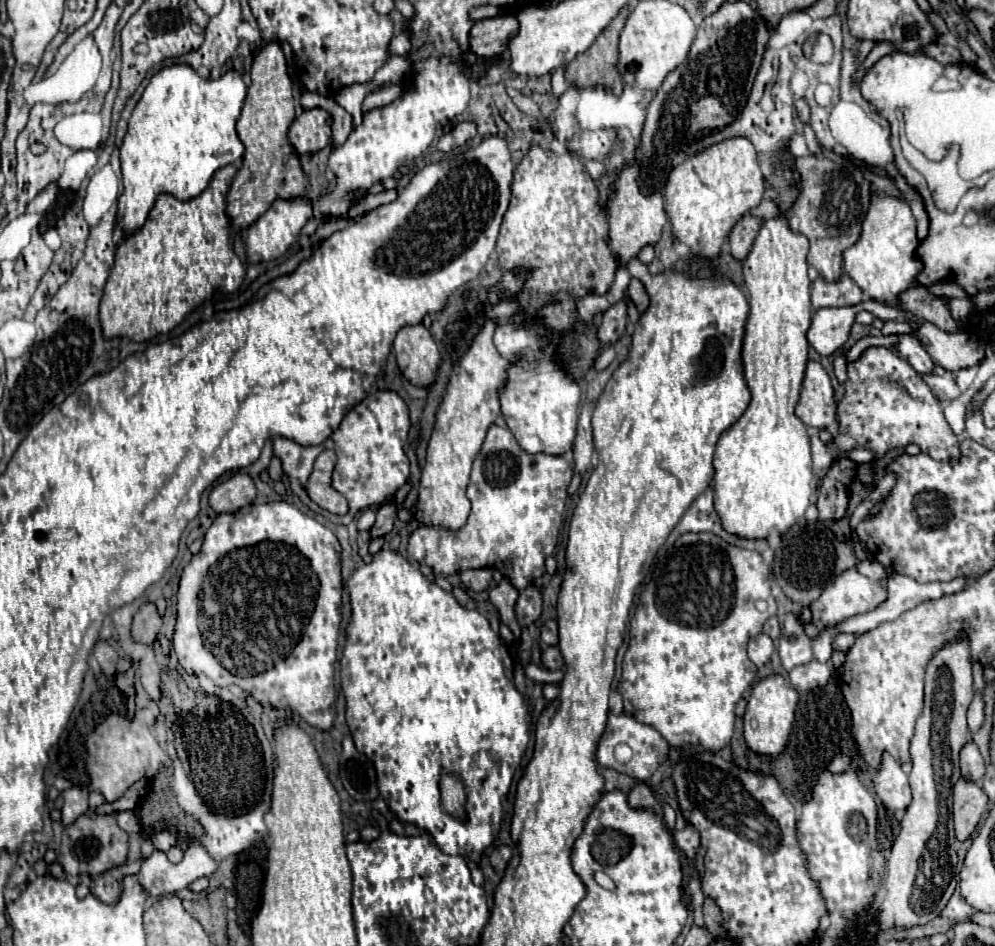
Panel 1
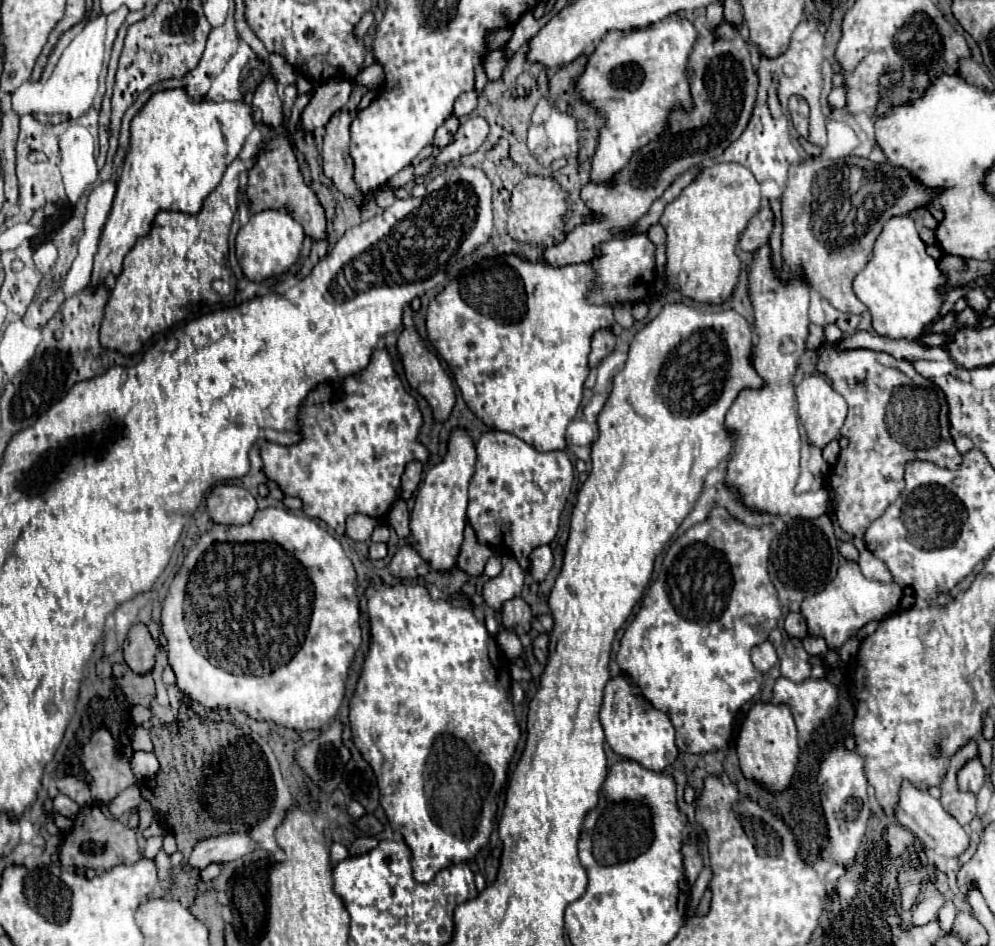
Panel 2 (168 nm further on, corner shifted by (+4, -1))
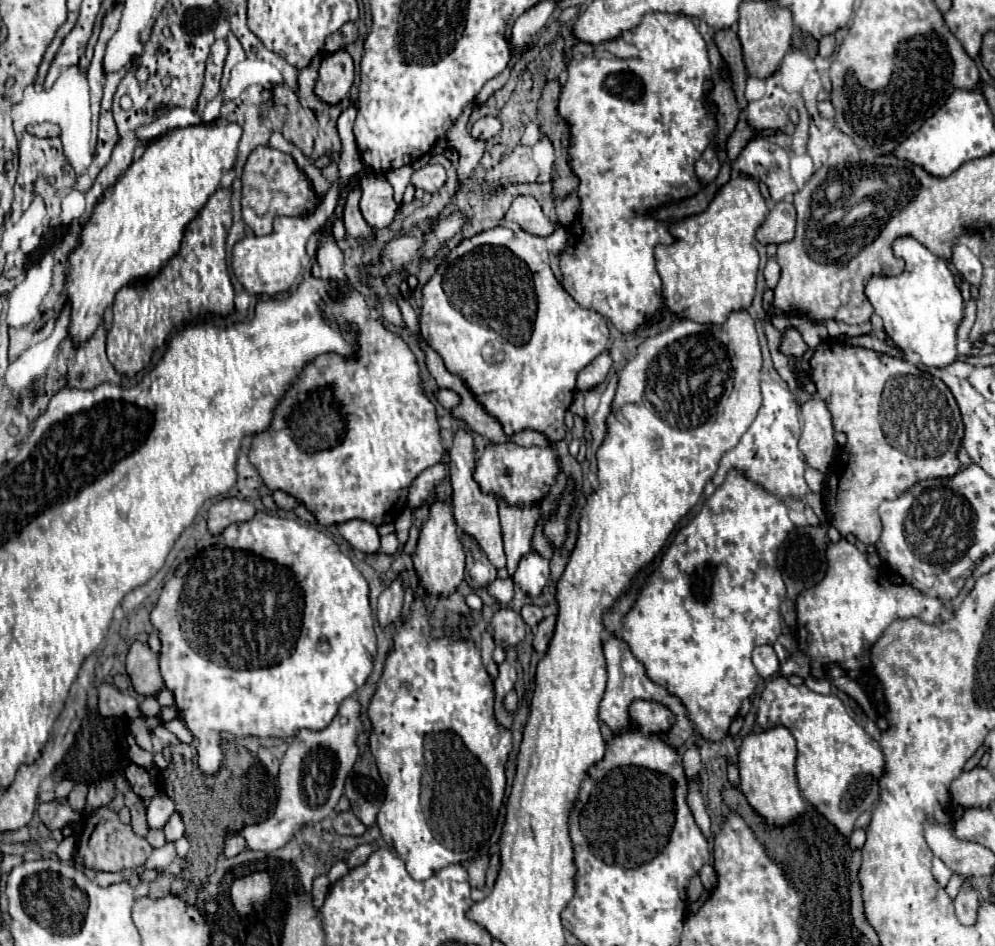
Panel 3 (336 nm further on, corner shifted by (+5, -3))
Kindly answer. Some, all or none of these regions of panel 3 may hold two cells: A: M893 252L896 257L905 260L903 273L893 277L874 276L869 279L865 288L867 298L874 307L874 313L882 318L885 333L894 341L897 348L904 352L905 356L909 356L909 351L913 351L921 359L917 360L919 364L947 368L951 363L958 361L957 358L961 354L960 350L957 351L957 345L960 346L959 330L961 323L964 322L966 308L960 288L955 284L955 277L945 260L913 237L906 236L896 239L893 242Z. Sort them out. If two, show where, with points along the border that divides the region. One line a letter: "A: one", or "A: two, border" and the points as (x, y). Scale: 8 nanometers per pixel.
A: one

